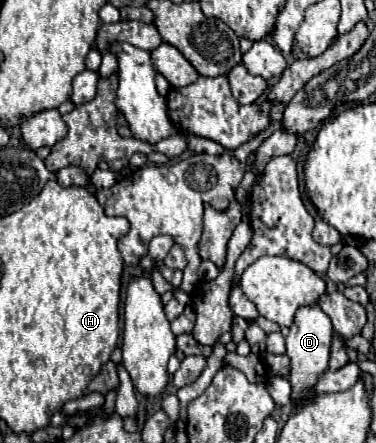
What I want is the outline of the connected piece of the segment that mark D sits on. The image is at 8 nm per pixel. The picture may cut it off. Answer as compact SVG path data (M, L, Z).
M300 306L294 316L294 324L286 336L286 354L290 356L290 384L292 384L292 400L300 398L306 402L314 396L312 386L316 378L328 368L328 354L330 354L330 340L332 340L332 322L320 310L320 306Z

